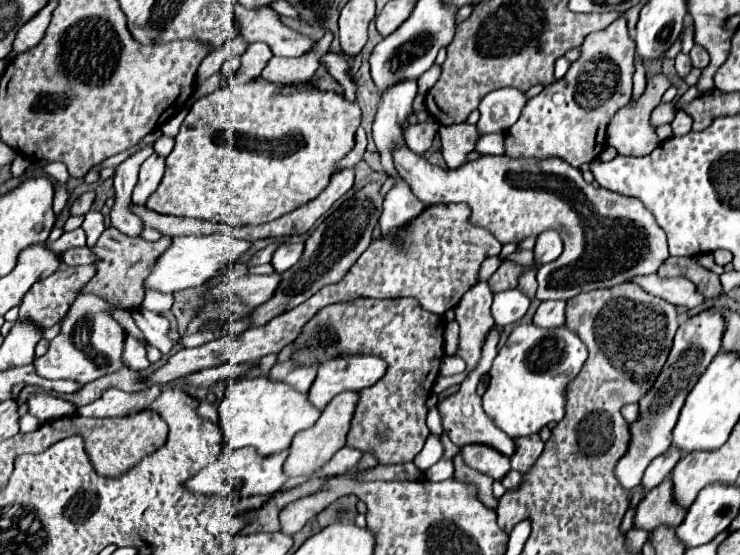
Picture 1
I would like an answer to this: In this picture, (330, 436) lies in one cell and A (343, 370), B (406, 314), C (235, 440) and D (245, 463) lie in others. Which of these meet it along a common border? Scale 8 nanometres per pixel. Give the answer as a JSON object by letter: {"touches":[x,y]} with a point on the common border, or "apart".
{"A":{"touches":[339,394]},"B":{"touches":[351,418]},"C":{"touches":[303,430]},"D":{"touches":[282,465]}}

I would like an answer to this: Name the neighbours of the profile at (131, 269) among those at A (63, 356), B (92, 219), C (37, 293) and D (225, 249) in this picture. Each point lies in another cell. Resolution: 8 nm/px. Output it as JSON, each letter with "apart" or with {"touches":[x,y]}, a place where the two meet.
{"A":{"touches":[97,297]},"B":{"touches":[97,239]},"C":{"touches":[89,279]},"D":{"touches":[151,264]}}

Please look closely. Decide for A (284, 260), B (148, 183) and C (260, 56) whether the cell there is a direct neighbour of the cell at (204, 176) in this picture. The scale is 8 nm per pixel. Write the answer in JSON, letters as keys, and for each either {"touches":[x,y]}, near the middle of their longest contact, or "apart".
{"A":"apart","B":{"touches":[159,181]},"C":{"touches":[245,81]}}

